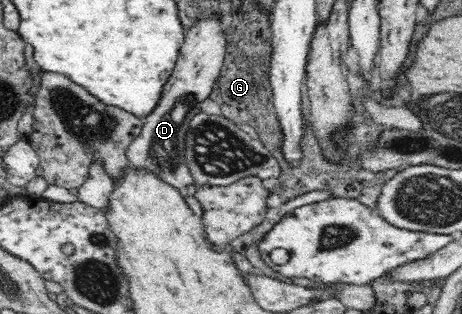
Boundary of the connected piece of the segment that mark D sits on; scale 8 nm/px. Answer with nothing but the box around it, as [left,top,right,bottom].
[126,16,226,193]

